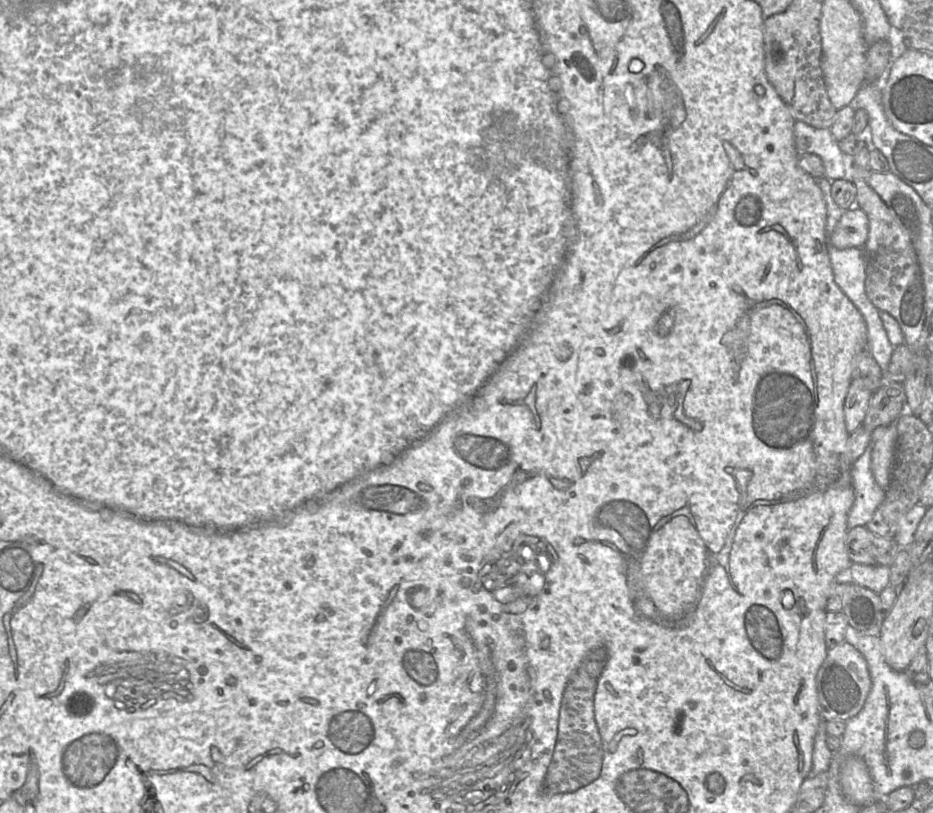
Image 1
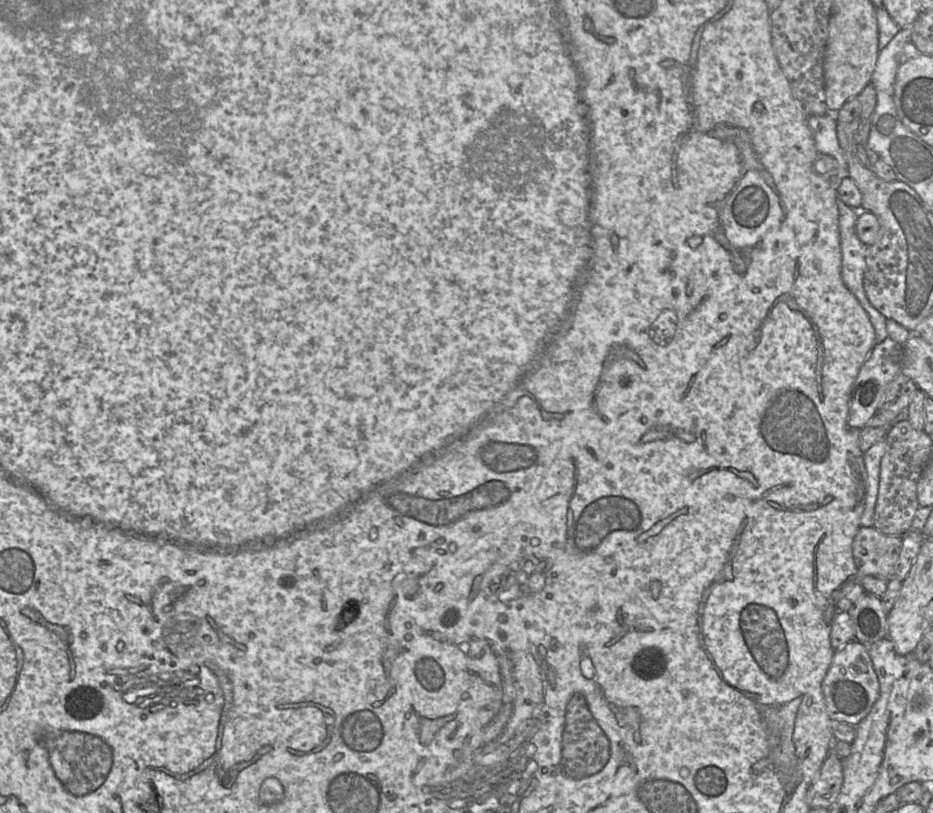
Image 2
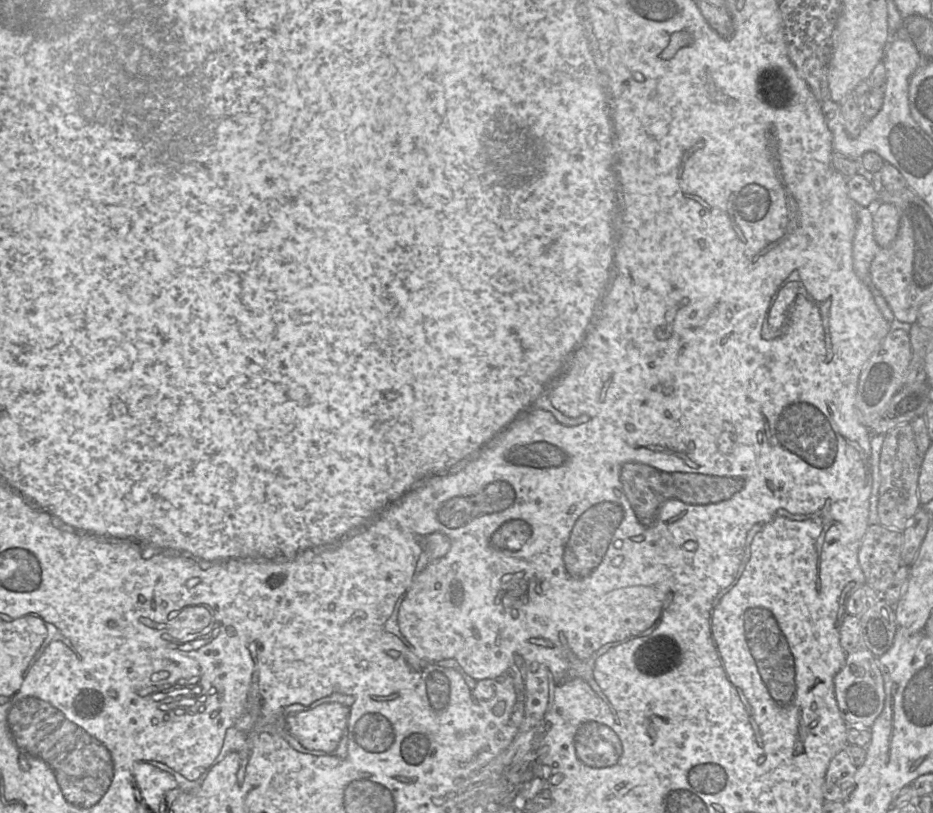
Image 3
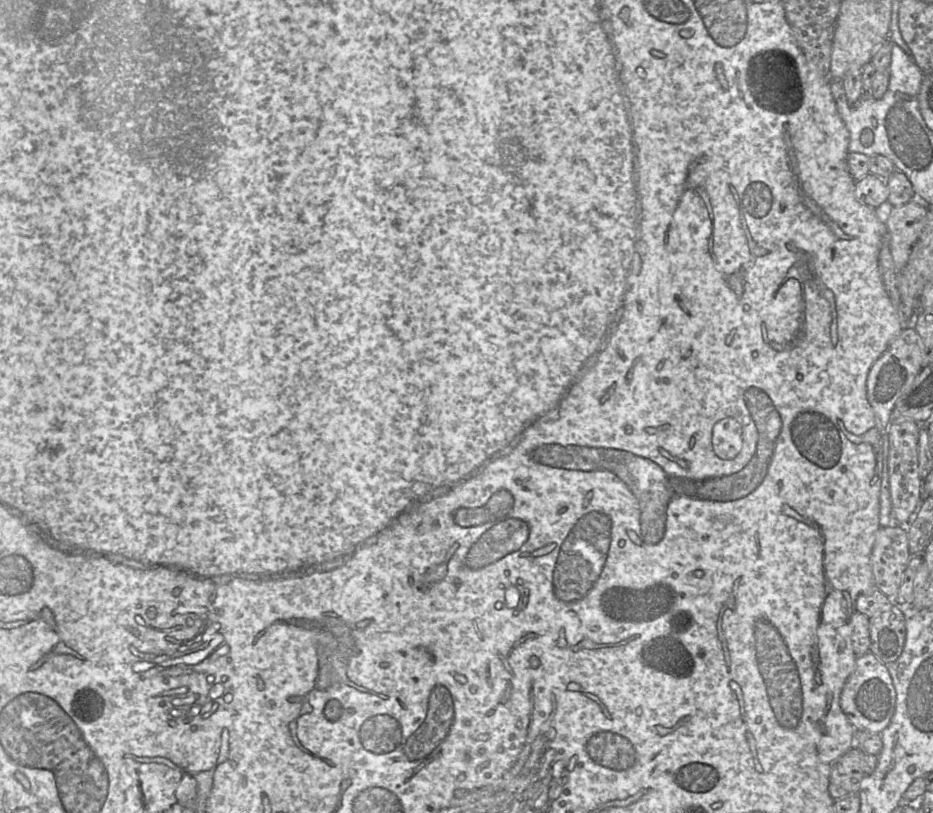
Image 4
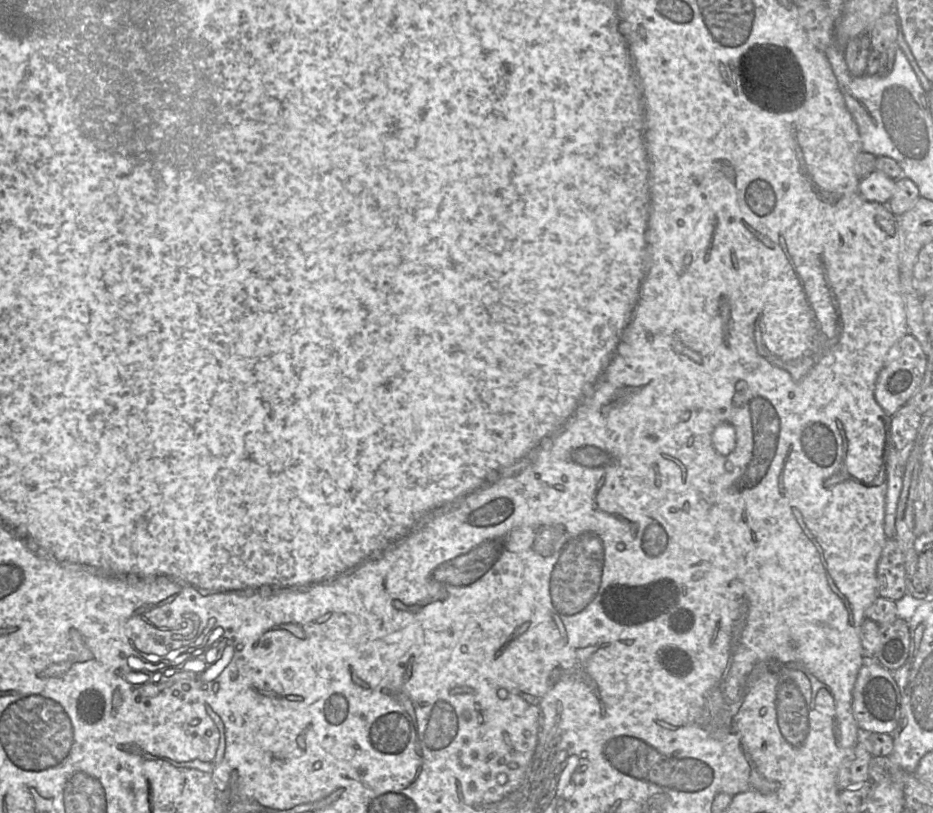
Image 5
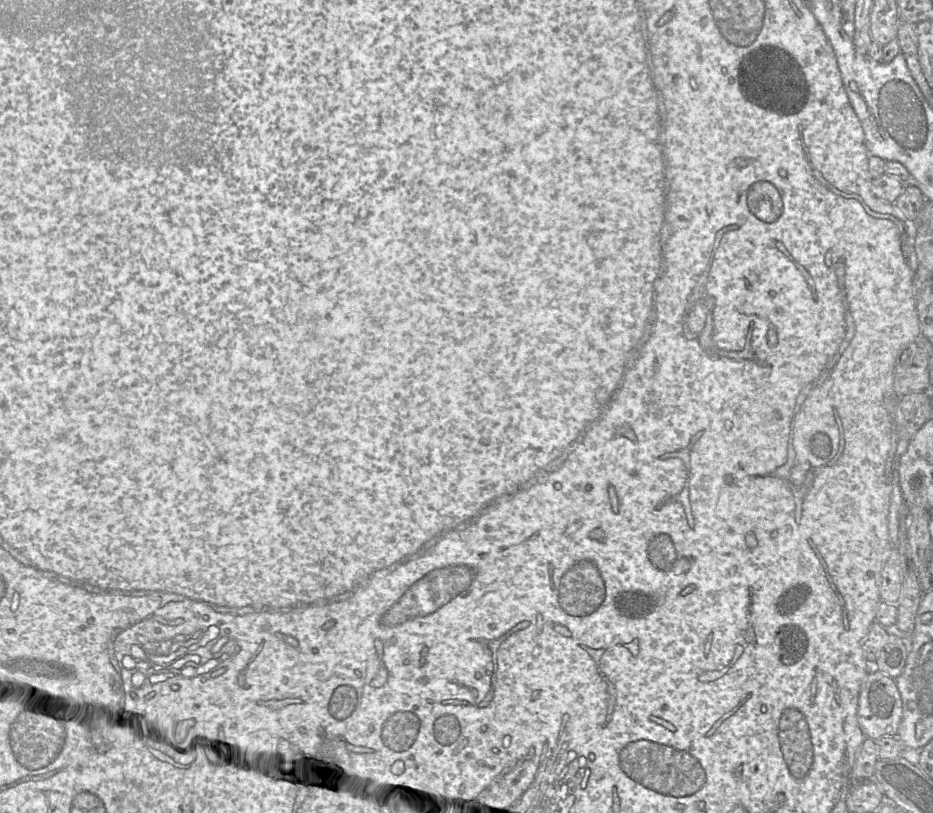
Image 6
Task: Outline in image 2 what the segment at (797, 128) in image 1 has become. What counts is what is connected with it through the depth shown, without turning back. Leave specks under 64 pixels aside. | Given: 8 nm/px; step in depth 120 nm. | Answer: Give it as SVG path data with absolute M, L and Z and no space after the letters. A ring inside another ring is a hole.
M830 112L825 115L813 115L807 118L816 150L837 160L842 171L835 177L842 179L849 177L848 163L838 142L837 122L835 114Z

